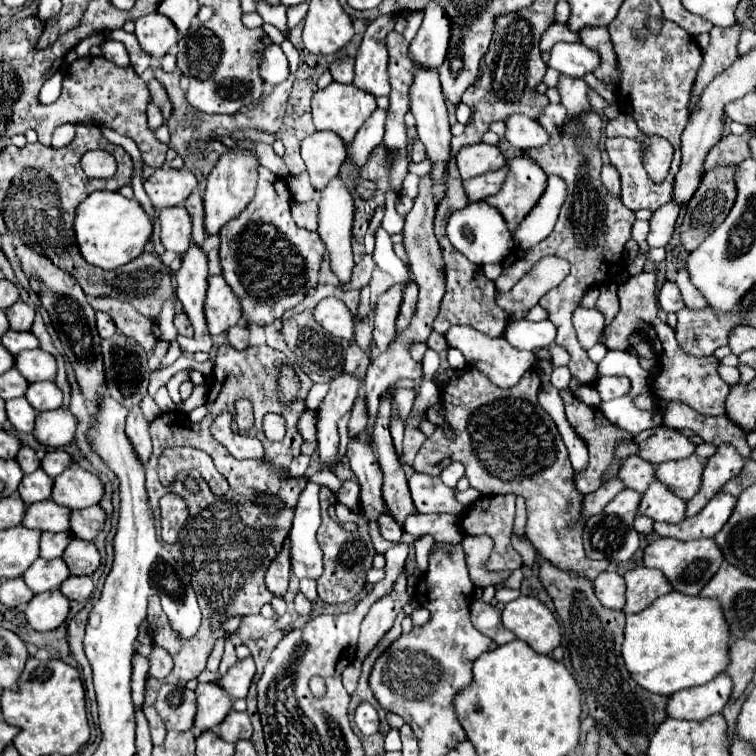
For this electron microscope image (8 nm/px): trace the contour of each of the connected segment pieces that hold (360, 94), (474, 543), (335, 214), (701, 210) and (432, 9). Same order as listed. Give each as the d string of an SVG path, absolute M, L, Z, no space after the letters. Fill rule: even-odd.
M332 82L330 86L318 90L312 98L312 116L314 116L314 126L316 130L332 130L336 132L346 144L352 142L354 134L362 128L366 118L376 110L376 98L354 84L340 84Z
M464 536L462 544L466 550L466 566L476 586L486 588L488 584L502 584L508 580L508 572L490 572L486 568L486 560L493 549L490 536Z
M334 176L328 186L320 192L320 202L318 202L318 234L328 250L328 262L332 272L340 278L342 284L350 284L352 278L352 226L354 226L354 198L350 190L346 188L344 180L340 176Z
M718 166L704 174L700 188L694 192L692 200L686 206L684 220L680 224L680 242L686 248L686 252L692 252L696 246L704 242L704 238L718 228L718 224L724 220L724 216L730 212L734 200L736 200L736 184L734 184L734 166Z
M430 4L424 12L422 26L410 42L410 60L418 68L438 68L446 56L450 38L450 22L438 4Z

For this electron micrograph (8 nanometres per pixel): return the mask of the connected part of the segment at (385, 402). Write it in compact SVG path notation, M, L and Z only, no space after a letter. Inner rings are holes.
M390 392L380 398L380 410L378 420L374 424L374 448L378 454L380 468L384 472L384 486L382 496L390 508L390 514L398 524L404 524L408 514L414 514L416 508L412 508L412 498L408 496L408 480L402 470L402 464L394 452L392 438L390 438Z

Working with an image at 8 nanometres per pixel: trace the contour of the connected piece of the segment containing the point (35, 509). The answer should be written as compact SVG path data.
M42 500L28 506L22 524L24 526L32 524L26 528L38 528L38 530L48 530L48 532L68 532L70 512L72 510L56 504L54 500Z

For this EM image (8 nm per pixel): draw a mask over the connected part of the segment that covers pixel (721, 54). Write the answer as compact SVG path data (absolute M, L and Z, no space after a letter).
M732 24L732 28L712 28L710 30L710 44L704 50L704 64L698 72L696 86L692 90L690 110L694 112L698 108L698 96L700 92L718 76L722 70L732 66L732 62L738 58L738 38L740 38L740 24Z

